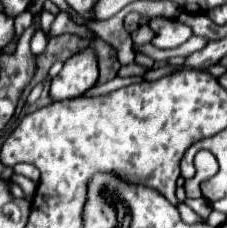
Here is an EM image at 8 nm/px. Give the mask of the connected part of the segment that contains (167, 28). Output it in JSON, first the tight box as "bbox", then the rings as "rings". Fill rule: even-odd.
{"bbox":[150,16,192,48],"rings":[[[158,16],[158,18],[150,18],[150,28],[154,30],[154,38],[152,38],[152,44],[156,48],[176,48],[180,44],[184,44],[190,36],[192,36],[192,30],[180,22],[172,22],[164,16]]]}

